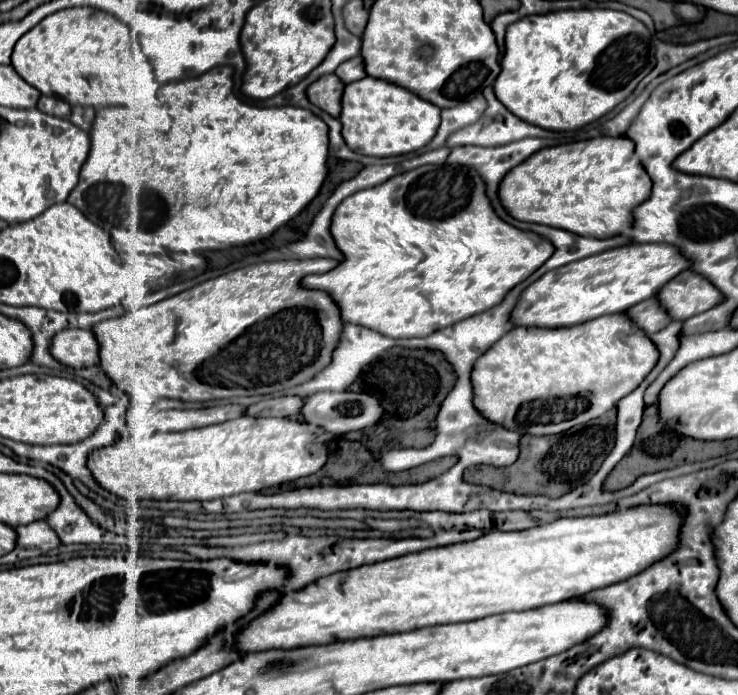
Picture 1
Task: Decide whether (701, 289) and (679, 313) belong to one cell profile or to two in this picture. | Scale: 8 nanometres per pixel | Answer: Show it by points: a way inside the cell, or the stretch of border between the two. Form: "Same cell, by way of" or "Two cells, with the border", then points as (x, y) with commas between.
Same cell, by way of (693, 304)

